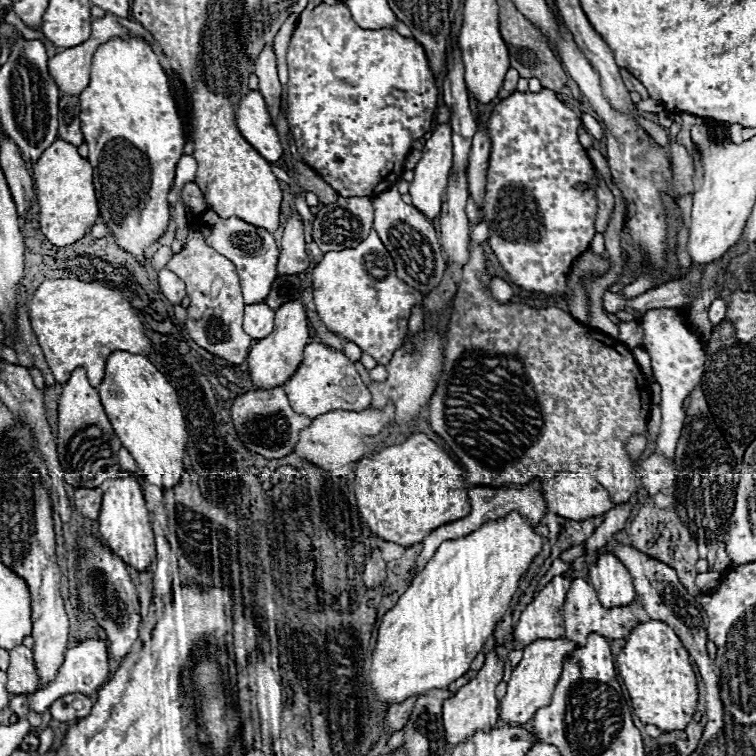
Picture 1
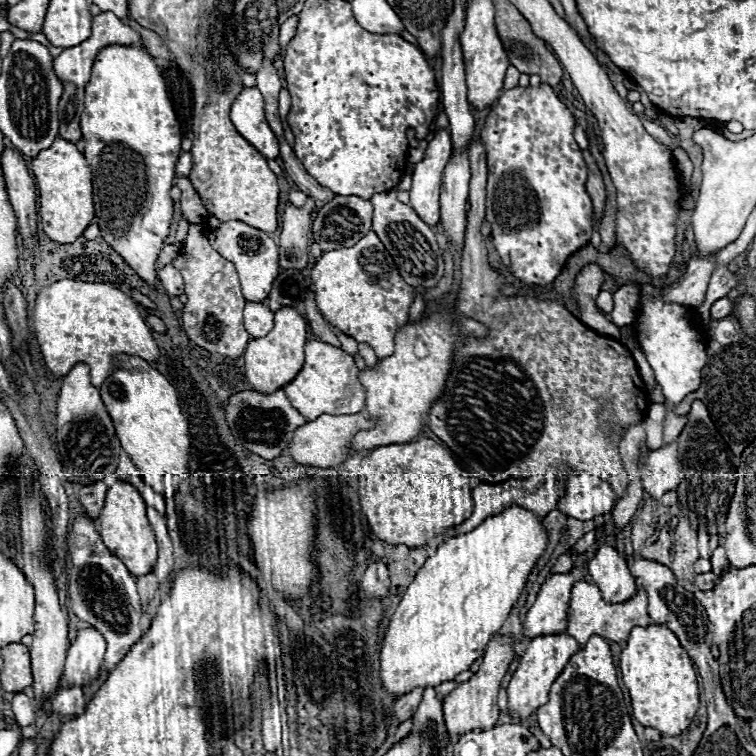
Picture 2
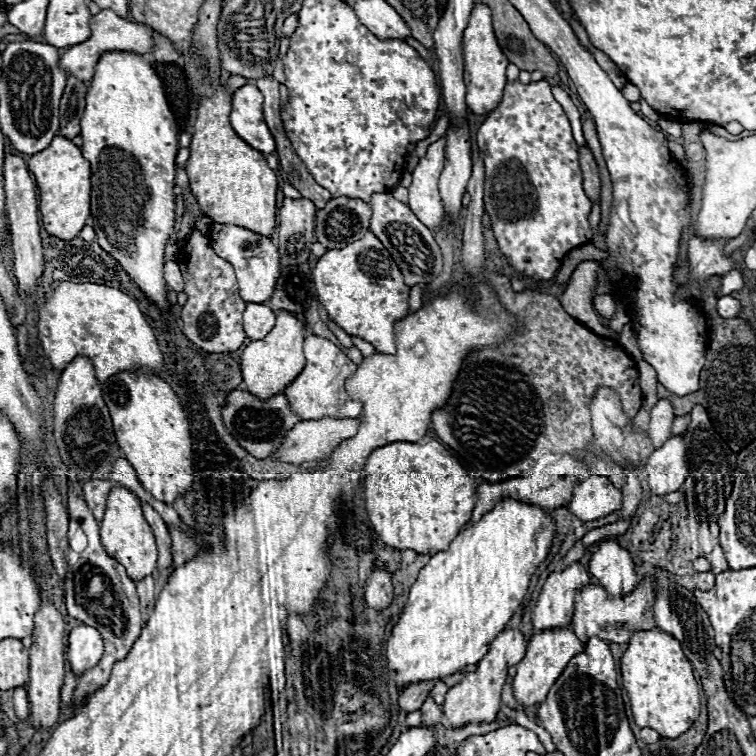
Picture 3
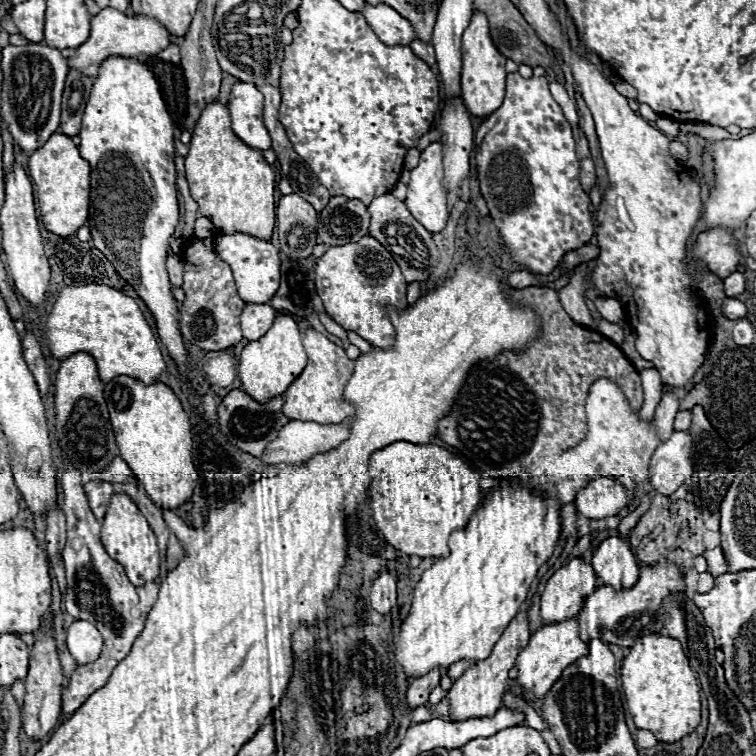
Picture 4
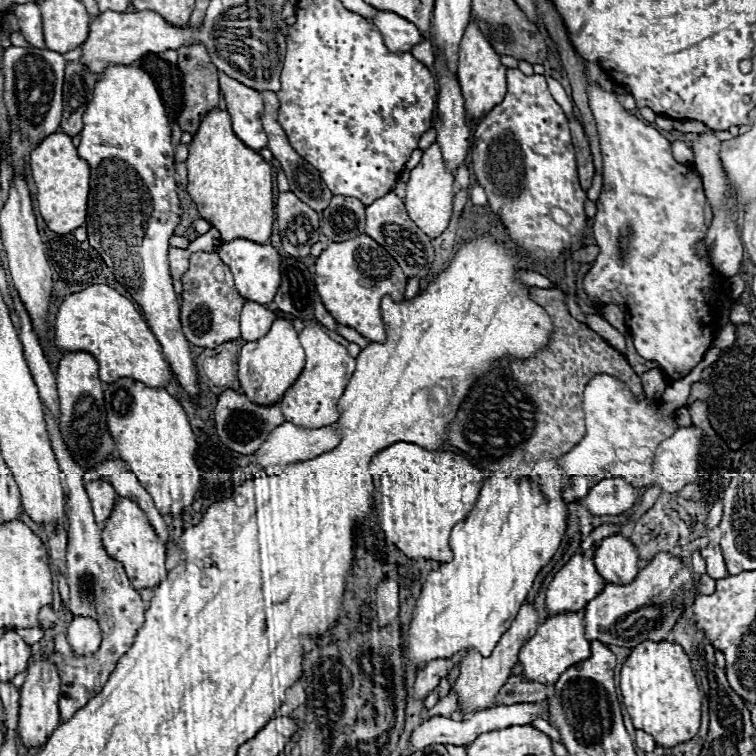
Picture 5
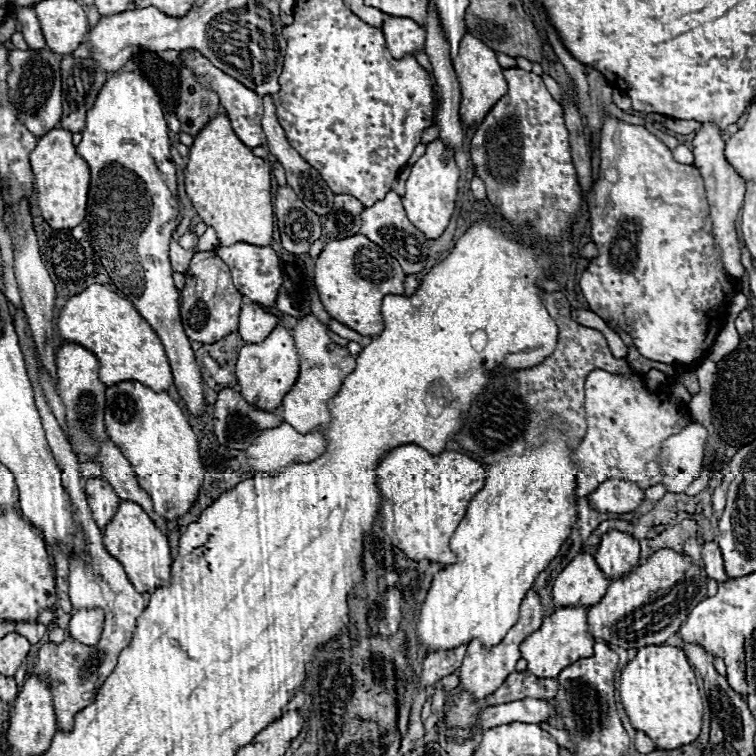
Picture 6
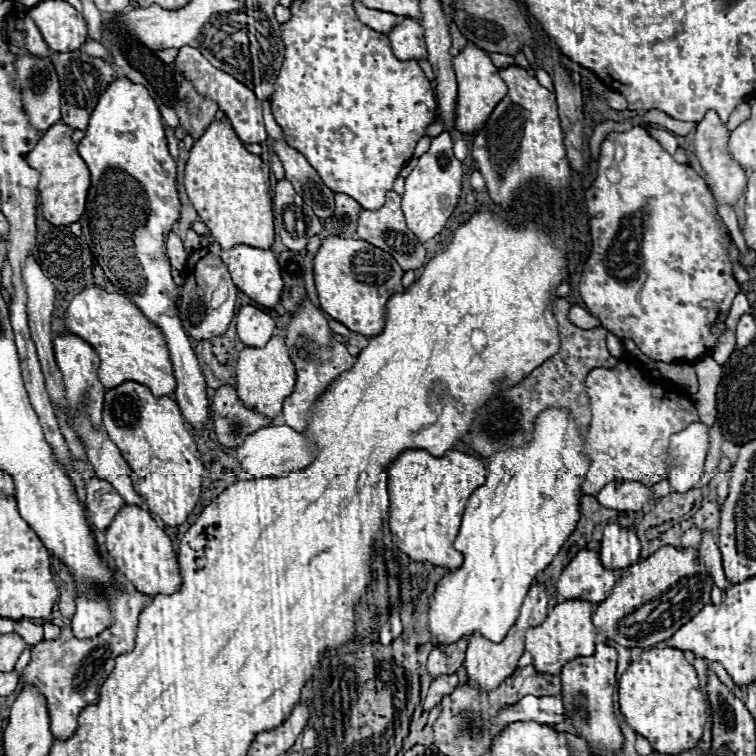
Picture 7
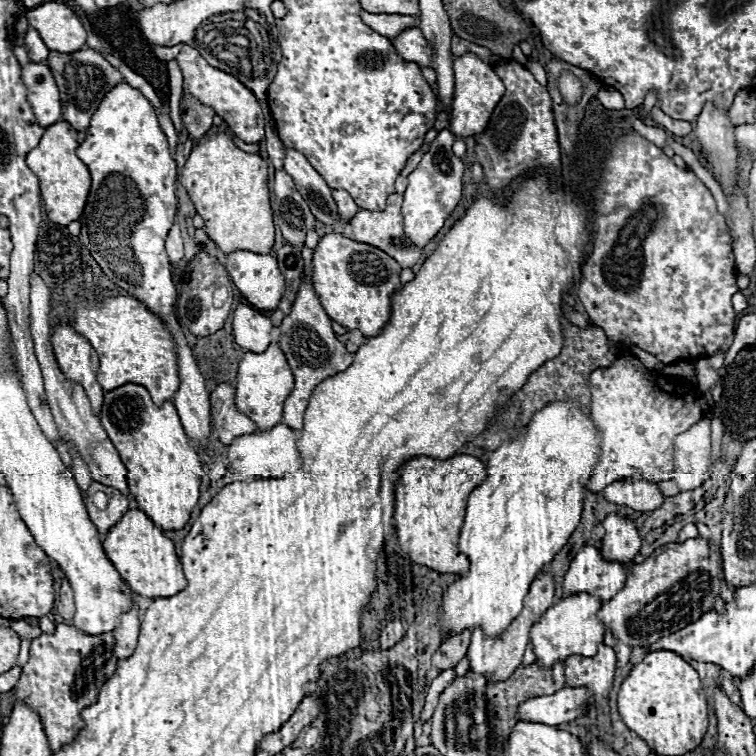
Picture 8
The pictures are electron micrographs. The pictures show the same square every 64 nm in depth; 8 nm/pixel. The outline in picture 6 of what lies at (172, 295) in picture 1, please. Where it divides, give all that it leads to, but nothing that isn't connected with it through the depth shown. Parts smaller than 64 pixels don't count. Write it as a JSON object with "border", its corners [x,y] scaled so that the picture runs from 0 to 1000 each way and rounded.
{"border":[[[233,317],[225,320],[225,347],[228,347],[230,360],[246,360],[249,349],[251,349],[251,339],[254,339],[254,333],[235,325]]]}

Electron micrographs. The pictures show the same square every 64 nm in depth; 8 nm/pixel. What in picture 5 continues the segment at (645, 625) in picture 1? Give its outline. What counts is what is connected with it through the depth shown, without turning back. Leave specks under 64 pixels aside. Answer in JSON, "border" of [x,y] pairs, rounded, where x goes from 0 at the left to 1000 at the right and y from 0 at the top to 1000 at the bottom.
{"border":[[[852,847],[844,852],[820,889],[820,913],[841,966],[865,974],[868,984],[899,984],[921,974],[926,963],[926,910],[913,884],[913,870],[899,852]]]}

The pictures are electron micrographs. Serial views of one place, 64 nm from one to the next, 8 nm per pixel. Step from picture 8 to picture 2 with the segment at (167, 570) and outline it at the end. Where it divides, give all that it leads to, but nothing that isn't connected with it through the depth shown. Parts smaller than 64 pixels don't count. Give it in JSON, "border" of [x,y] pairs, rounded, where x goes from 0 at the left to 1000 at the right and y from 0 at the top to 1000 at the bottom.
{"border":[[[153,638],[143,646],[140,667],[132,680],[132,709],[143,728],[153,733],[177,762],[190,762],[206,746],[206,714],[193,685],[193,667],[183,648],[169,638]]]}

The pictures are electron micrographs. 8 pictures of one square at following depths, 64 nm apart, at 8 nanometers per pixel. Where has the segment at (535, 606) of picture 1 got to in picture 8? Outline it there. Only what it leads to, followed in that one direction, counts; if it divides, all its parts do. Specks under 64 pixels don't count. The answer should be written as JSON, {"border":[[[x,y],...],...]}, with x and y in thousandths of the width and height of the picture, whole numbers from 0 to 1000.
{"border":[[[772,722],[759,741],[754,743],[751,757],[746,759],[746,786],[783,786],[794,794],[807,794],[817,778],[828,770],[828,759],[833,754],[833,746],[817,746],[817,743],[802,743],[786,722]]]}

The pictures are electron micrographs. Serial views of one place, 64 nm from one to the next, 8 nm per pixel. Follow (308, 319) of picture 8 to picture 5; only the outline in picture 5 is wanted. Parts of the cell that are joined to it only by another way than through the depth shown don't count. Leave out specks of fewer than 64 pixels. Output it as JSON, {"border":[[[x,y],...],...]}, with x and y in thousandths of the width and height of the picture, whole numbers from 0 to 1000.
{"border":[[[405,429],[405,434],[397,439],[397,452],[405,466],[405,484],[394,503],[381,513],[370,532],[370,542],[386,561],[394,561],[399,566],[421,566],[421,561],[442,561],[450,556],[447,545],[447,529],[468,495],[468,474],[460,471],[460,463],[434,447],[426,434],[418,429]]]}

